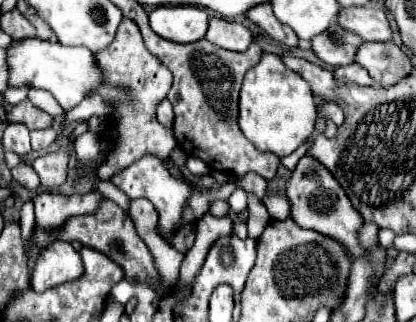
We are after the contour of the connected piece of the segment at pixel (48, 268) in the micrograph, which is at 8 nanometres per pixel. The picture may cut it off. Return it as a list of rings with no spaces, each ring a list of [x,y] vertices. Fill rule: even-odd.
[[[53,242],[43,250],[37,260],[31,288],[37,292],[45,292],[53,286],[69,282],[71,278],[79,278],[81,274],[81,256],[69,242]]]

